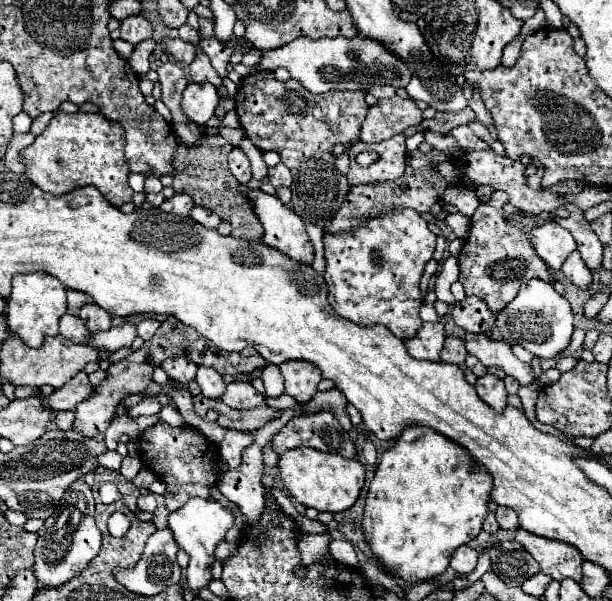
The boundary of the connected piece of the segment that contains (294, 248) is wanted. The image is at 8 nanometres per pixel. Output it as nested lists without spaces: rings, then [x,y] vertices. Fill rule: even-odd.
[[[238,186],[238,190],[250,200],[252,208],[256,210],[258,214],[258,220],[262,222],[262,228],[264,228],[264,236],[262,236],[262,242],[280,250],[282,254],[290,256],[292,260],[298,260],[298,262],[304,262],[304,264],[312,264],[314,260],[314,246],[306,234],[306,224],[304,220],[286,204],[282,204],[276,196],[272,194],[266,194],[262,190],[252,190],[248,186]]]

